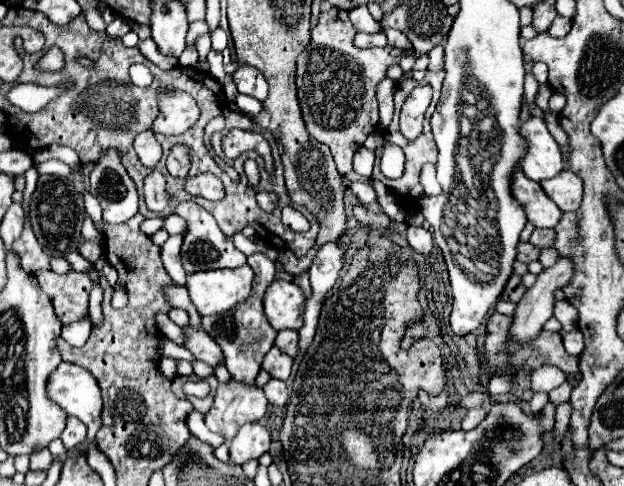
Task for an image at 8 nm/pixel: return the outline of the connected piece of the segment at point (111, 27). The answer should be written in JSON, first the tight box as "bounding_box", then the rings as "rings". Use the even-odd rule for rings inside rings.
{"bounding_box":[106,17,131,37],"rings":[[[117,17],[113,22],[107,25],[106,33],[112,37],[122,37],[131,30],[131,23],[122,17]]]}

